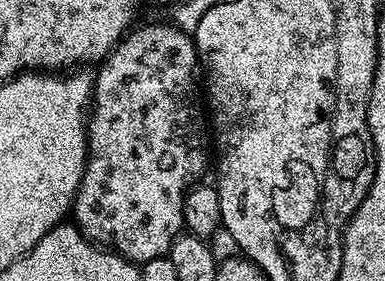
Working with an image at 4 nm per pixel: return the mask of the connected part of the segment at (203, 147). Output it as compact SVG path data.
M165 21L165 23L148 23L145 27L138 27L129 30L124 38L113 47L107 59L99 64L100 73L98 71L95 74L94 102L90 107L90 122L86 127L88 132L87 163L84 169L84 176L81 179L80 189L76 194L75 202L70 211L73 216L76 214L76 219L74 218L75 226L79 227L80 232L88 239L91 239L93 243L111 248L117 255L121 255L123 259L128 259L137 265L143 265L146 261L165 258L168 250L172 247L172 242L174 242L177 235L181 234L184 227L184 218L182 217L184 195L189 187L199 184L203 180L200 178L203 177L204 170L210 167L210 159L208 163L210 131L206 126L206 111L202 106L201 92L200 95L196 92L198 56L193 36L168 21Z

